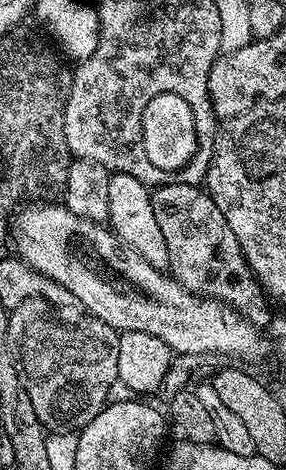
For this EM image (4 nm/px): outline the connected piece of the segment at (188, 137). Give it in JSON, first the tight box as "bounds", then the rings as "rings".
{"bounds":[139,91,201,177],"rings":[[[159,91],[147,99],[139,117],[139,139],[145,145],[145,159],[153,169],[167,177],[177,177],[183,173],[201,151],[201,145],[197,143],[199,117],[193,115],[189,103],[183,101],[185,97],[187,95],[177,91]]]}

